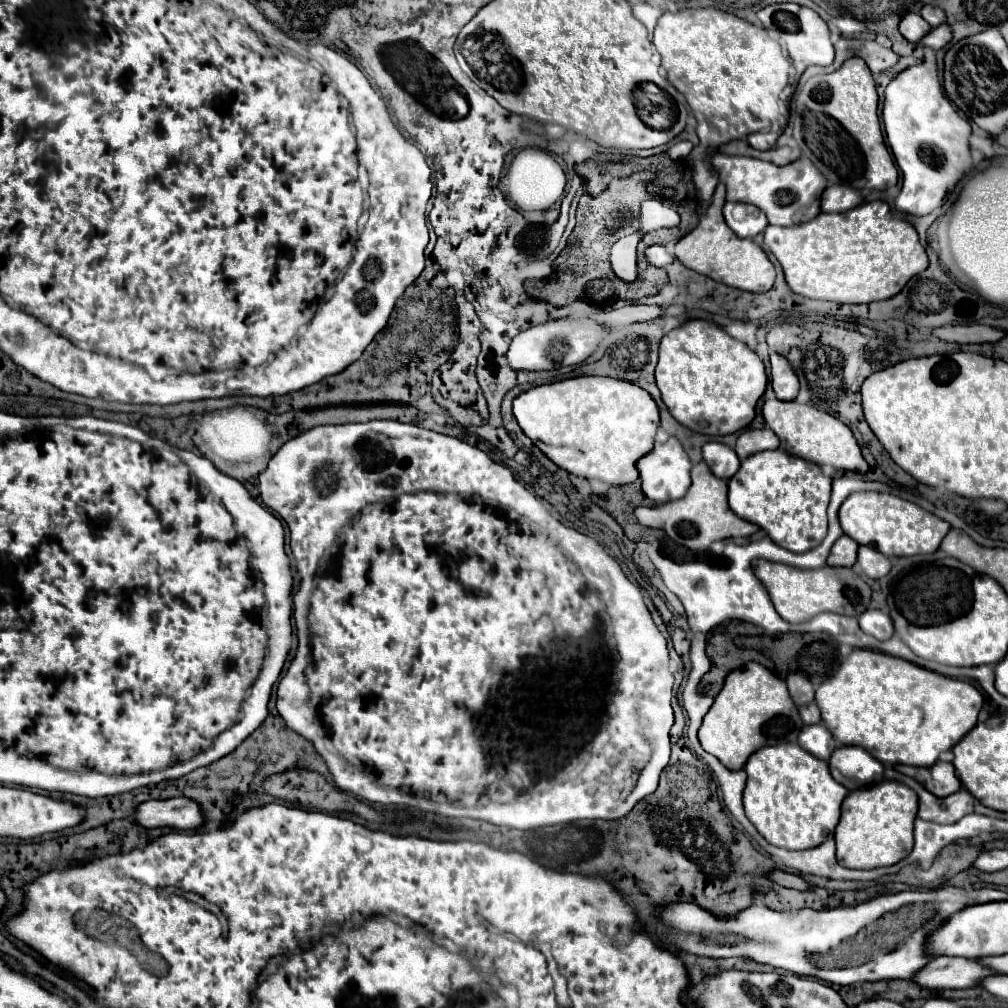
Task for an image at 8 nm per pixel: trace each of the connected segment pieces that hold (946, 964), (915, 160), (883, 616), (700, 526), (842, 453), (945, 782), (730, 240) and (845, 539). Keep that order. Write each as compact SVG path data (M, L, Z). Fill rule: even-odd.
M938 956L930 960L922 970L918 970L912 976L912 982L928 990L972 988L988 974L994 974L994 972L984 972L984 968L976 964L976 960Z
M936 62L910 66L886 86L882 122L894 160L902 170L902 190L896 196L896 208L916 216L930 214L944 204L946 194L972 168L968 150L970 124L946 98L938 80Z
M868 610L858 618L858 622L866 634L870 634L878 640L888 640L894 636L892 618L882 610Z
M698 462L692 468L692 484L688 492L680 500L664 502L658 506L640 506L636 508L636 518L642 526L648 528L660 528L664 530L674 542L686 546L686 548L708 548L708 544L724 538L738 538L738 536L750 536L758 532L760 528L752 522L746 522L738 518L730 508L726 500L726 482L712 476L710 468L704 462Z
M766 400L762 406L762 414L766 424L776 432L780 438L780 444L786 452L792 452L794 456L800 456L804 460L810 460L814 464L830 464L838 470L854 470L854 472L868 472L868 464L862 458L860 446L852 434L852 430L840 422L838 418L830 416L828 412L822 412L808 404L798 402L780 402L780 400Z
M936 762L930 768L916 768L916 766L896 766L898 772L914 778L916 782L924 784L928 792L944 798L950 796L952 792L960 790L960 780L954 772L954 766L948 762Z
M718 184L712 204L708 206L708 212L700 218L700 224L688 232L684 238L676 242L676 258L690 270L700 272L716 282L722 282L726 286L738 288L738 290L748 290L748 292L766 292L772 288L776 272L774 264L768 260L766 252L754 244L748 238L738 238L726 224L724 218L720 216L720 208L726 202L726 190L724 184ZM754 286L768 286L768 288L754 288Z
M840 536L828 556L828 566L852 566L856 562L858 544L850 536Z

